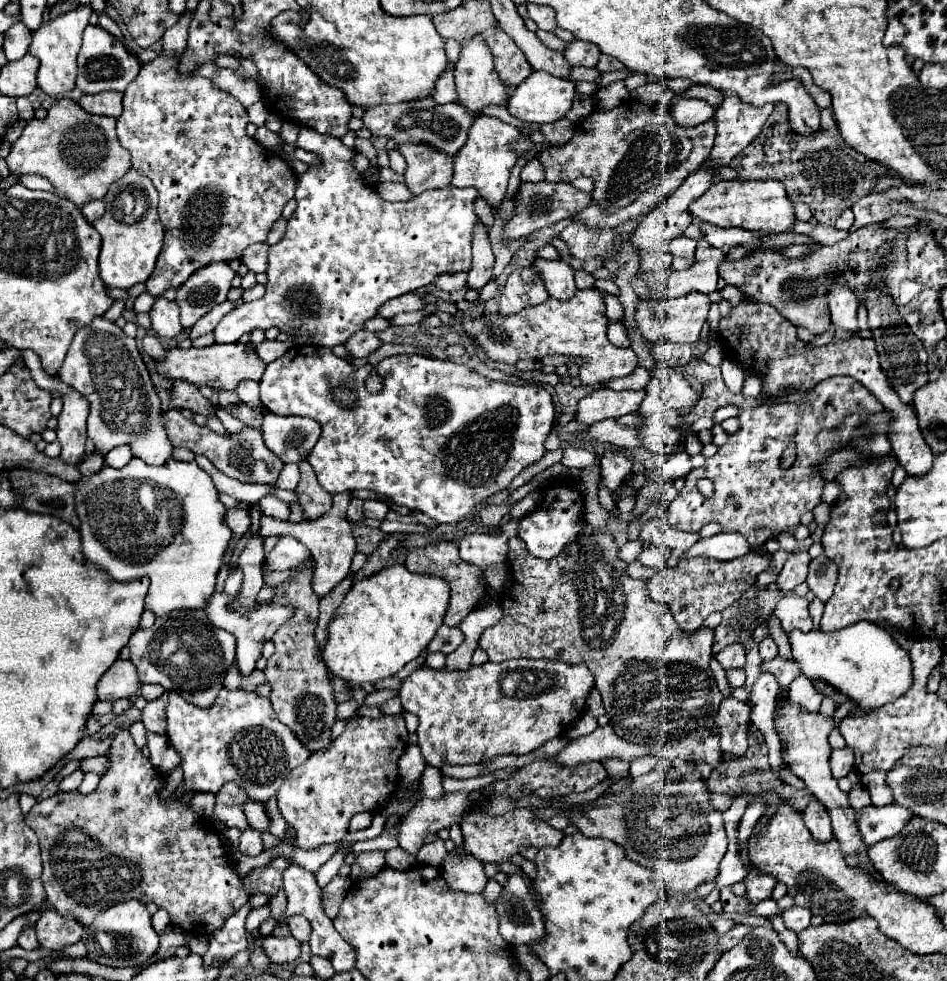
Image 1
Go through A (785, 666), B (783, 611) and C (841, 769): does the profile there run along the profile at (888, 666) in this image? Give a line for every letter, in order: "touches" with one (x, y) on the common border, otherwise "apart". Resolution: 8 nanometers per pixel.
A: touches (798, 664)
B: touches (800, 630)
C: apart

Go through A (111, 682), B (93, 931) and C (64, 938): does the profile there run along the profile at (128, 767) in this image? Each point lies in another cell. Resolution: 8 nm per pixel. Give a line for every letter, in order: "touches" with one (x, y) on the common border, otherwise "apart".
A: apart
B: touches (113, 905)
C: touches (65, 915)

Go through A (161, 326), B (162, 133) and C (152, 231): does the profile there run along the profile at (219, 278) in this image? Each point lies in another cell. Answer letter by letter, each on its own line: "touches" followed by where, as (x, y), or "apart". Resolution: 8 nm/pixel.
A: touches (178, 314)
B: touches (200, 269)
C: apart

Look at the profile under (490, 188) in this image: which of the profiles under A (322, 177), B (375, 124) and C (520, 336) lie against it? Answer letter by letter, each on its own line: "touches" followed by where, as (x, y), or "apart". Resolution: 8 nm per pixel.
A: touches (466, 187)
B: touches (467, 137)
C: apart

